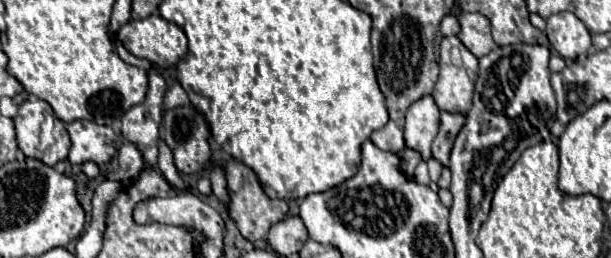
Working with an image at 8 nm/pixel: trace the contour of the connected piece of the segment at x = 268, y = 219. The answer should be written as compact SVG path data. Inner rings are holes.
M230 160L226 164L226 182L228 182L228 192L230 192L230 204L228 204L228 214L230 218L234 220L236 228L240 230L240 234L250 240L250 242L256 242L256 240L264 240L270 226L280 222L286 212L288 212L288 204L286 200L270 200L262 188L260 188L260 182L256 180L256 176L252 174L252 170L248 166L244 166L242 162L238 160Z

